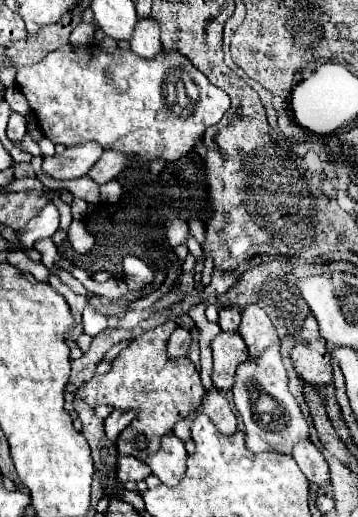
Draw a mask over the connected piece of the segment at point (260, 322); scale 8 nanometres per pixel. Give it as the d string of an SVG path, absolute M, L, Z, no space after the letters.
M247 305L241 317L243 321L239 327L239 335L249 347L249 357L257 359L265 349L269 349L273 343L279 341L277 331L267 313L257 305Z

